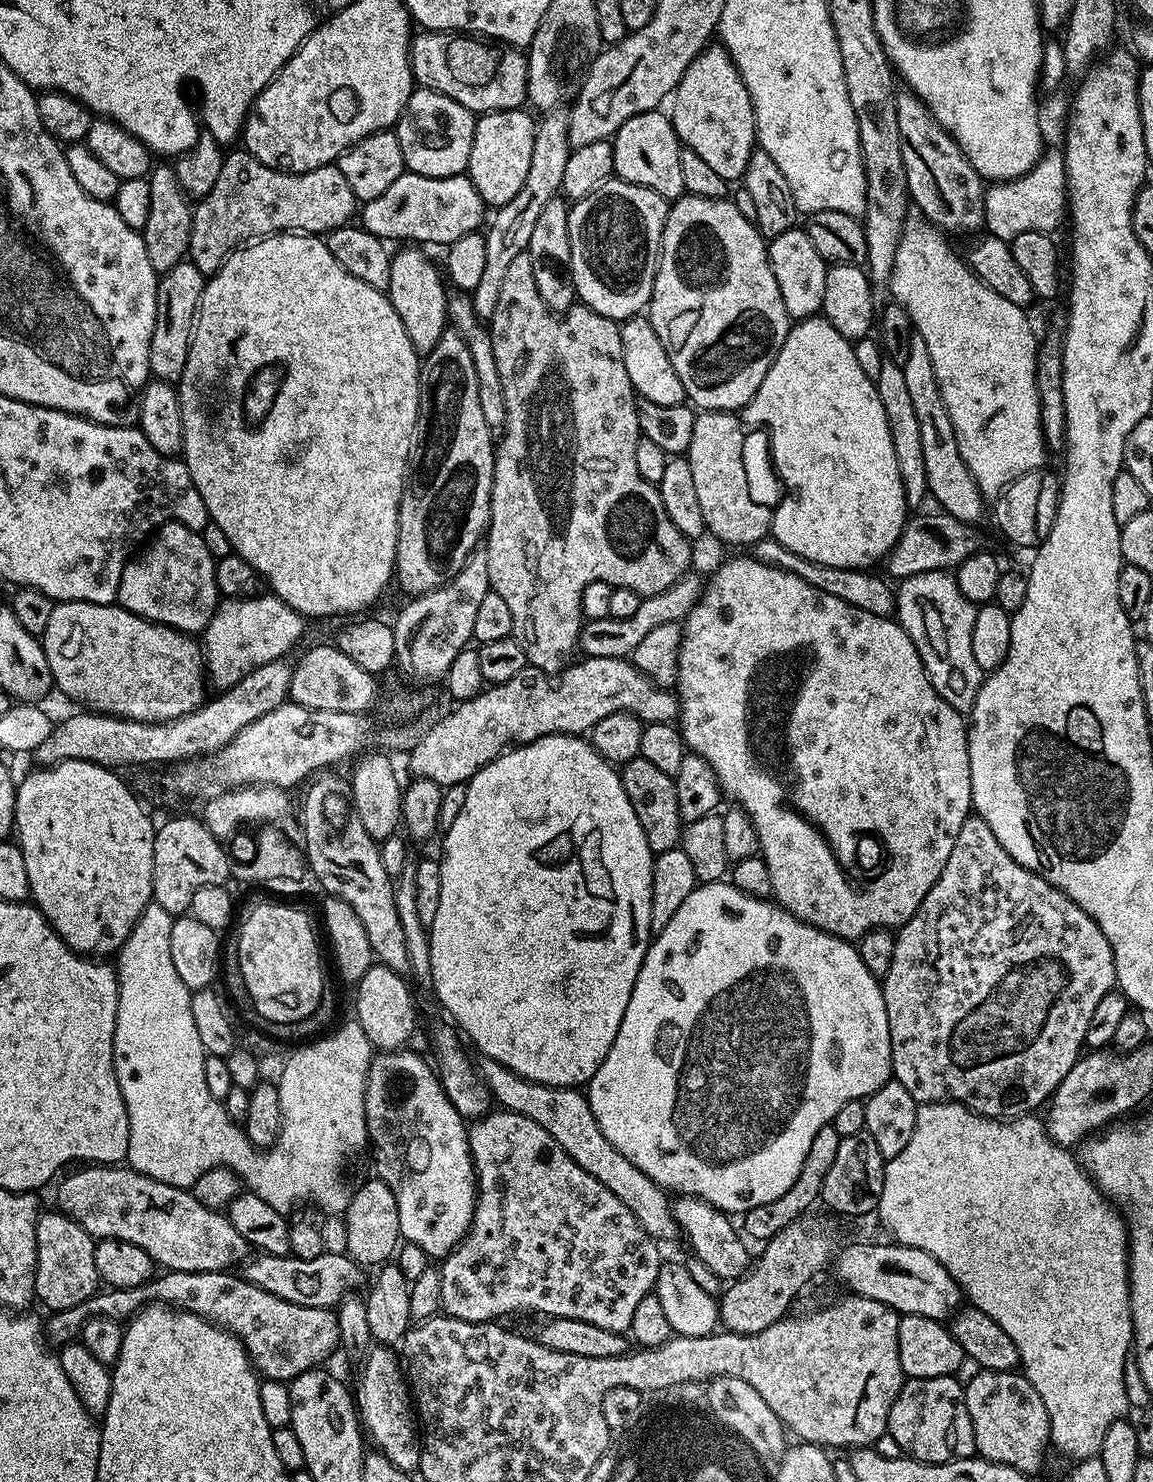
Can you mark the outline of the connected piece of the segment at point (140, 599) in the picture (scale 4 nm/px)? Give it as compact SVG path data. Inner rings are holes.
M172 521L157 529L142 551L129 559L123 568L117 604L131 613L180 632L201 633L220 604L216 558L207 549L203 535L184 523Z

